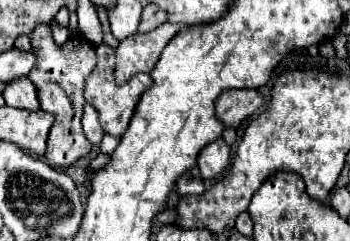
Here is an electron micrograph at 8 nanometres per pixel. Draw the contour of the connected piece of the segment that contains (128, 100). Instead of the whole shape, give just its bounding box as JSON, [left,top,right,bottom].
[84,42,152,138]

